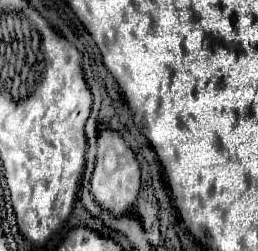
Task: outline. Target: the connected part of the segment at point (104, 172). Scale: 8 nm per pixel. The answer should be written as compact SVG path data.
M103 124L103 128L97 132L97 156L95 170L91 176L91 194L103 208L111 210L113 214L123 214L133 208L139 188L141 188L141 168L135 158L135 152L125 142L121 132L113 130L109 124Z

